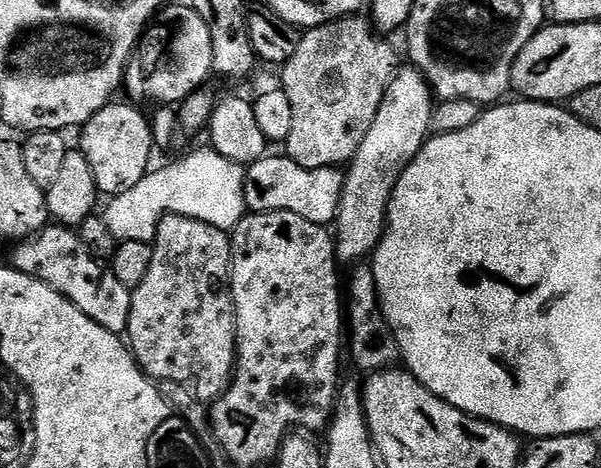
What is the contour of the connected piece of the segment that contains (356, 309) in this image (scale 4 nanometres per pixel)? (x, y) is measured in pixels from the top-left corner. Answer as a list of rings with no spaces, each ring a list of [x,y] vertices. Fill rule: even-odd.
[[[356,264],[351,267],[352,275],[346,278],[346,350],[352,353],[356,366],[365,375],[395,367],[401,361],[400,349],[392,329],[384,318],[380,306],[378,284],[374,280],[371,265]]]

